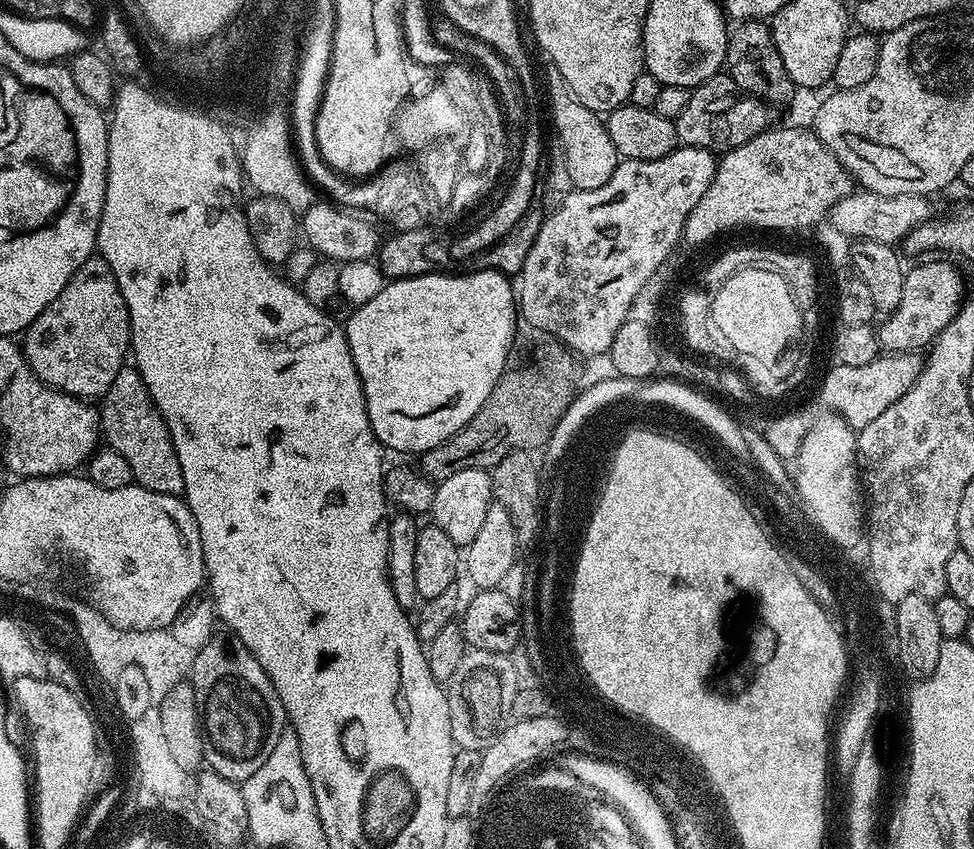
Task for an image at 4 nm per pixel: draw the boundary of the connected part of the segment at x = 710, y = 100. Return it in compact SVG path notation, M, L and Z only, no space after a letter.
M717 74L692 89L686 110L675 120L676 138L685 148L705 148L707 152L723 154L773 127L772 112L758 97L740 91L731 76Z

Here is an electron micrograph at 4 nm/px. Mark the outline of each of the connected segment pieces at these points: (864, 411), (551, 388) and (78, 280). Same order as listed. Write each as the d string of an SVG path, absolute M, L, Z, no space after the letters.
M915 351L881 354L874 362L863 366L835 363L831 365L820 390L825 409L841 415L852 428L862 429L910 390L923 372L923 361L923 357Z
M548 342L545 348L537 350L532 364L505 371L494 390L490 390L490 398L482 402L482 410L478 410L478 414L474 414L474 418L470 418L462 430L446 438L446 442L419 453L419 471L429 480L439 482L450 478L450 474L458 474L458 470L490 470L496 464L497 457L484 456L487 452L503 454L523 448L543 449L552 431L558 426L559 419L566 414L567 408L577 396L576 363L577 357L563 344Z
M94 254L86 258L70 282L62 286L62 294L58 294L58 298L54 298L54 302L50 302L50 306L46 306L46 310L42 310L42 314L38 314L38 318L34 318L34 322L30 322L30 326L24 329L22 351L34 375L49 388L57 388L59 392L92 402L110 390L110 382L114 382L114 378L118 378L118 370L125 367L131 339L128 307L122 298L122 290L118 290L114 270L110 270L106 258Z

